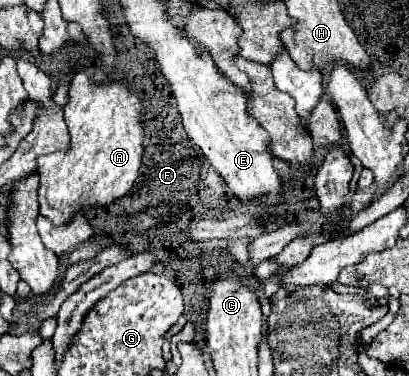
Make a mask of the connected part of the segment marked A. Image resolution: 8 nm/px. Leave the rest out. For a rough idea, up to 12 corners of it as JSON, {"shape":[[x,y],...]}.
{"shape":[[70,81],[66,151],[40,157],[56,227],[126,195],[144,153],[124,83]]}

